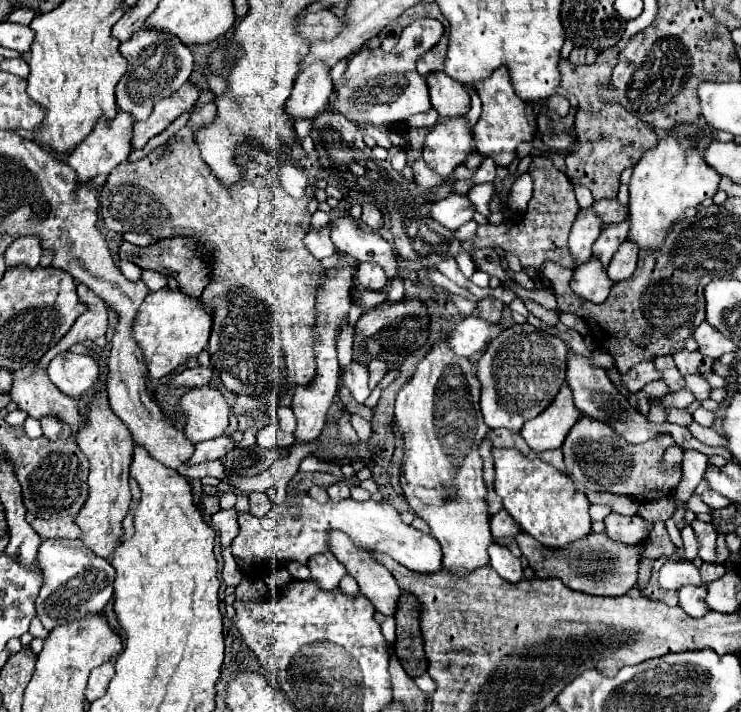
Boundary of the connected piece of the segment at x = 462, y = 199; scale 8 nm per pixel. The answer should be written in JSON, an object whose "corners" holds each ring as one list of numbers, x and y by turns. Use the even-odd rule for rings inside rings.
{"corners":[[449,194,445,200,433,202,431,216,441,226,445,226,447,230,455,232,461,224,465,224,467,220,473,218,473,208,471,208,471,202,469,202,467,196]]}

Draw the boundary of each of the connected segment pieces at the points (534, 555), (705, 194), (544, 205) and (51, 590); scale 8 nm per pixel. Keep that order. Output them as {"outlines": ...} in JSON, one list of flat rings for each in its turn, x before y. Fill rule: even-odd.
{"outlines":[[[523,532,515,540,523,556,529,560,529,566,533,568,537,578,559,578,571,590,595,596,623,596,627,594,629,588,637,584,637,560,641,554,639,544,625,546,611,540,607,534,595,534,595,532,559,550,545,548]],[[703,136,703,138,659,138,657,148,645,152,643,158,637,162,637,166,633,168,633,176,629,180,631,198,629,198,627,240,633,242,639,250,649,250,649,252,659,250,661,244,665,242,665,236,669,236,669,232,675,228,677,220,685,216,685,210,689,206,699,206,703,200,713,198,717,194,721,176,717,172,713,172,713,168,709,168,701,158,701,150,709,142,711,142,709,136]],[[543,156,533,158,529,172,533,176,535,188,533,188,533,198,529,200,525,218,519,224,511,224,511,226,483,224,477,228,475,244,465,244,465,248,471,250,473,246,475,248,501,246,503,250,517,254,523,268,525,266,539,268,543,264,543,260,555,260,561,266,573,266,573,260,569,256,568,236,573,220,579,212,579,204,575,200,569,178,563,172,559,172,549,158,543,158]],[[65,538,43,540,39,546,37,560,45,576,45,586,41,586,35,606,37,616,43,620,43,626,47,630,59,624,67,624,71,620,77,622,89,614,99,614,111,600,115,568,107,560,89,552,89,548,85,548,81,540,65,540]]]}

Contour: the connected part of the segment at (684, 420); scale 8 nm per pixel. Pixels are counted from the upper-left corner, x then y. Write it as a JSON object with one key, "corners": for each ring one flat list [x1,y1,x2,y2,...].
{"corners":[[671,408,669,412,669,422,675,422,675,424,681,424,681,426,689,426,691,424,691,414,687,410,677,410,677,408]]}

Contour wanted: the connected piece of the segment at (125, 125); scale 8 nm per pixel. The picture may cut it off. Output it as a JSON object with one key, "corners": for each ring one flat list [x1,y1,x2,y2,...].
{"corners":[[117,112,117,116,107,124,105,120,99,120,99,124,93,128,93,132,75,148,73,154,69,154,69,158,65,160,65,156,61,156,55,152,49,146,45,144,38,144,46,151,48,151,53,157,58,160,63,160,77,172,77,184,79,186,85,186,87,182,93,180,93,176,97,174,109,174,113,168,117,168,123,160,127,160,129,152,131,152,131,128,133,128,133,120,127,112]]}

